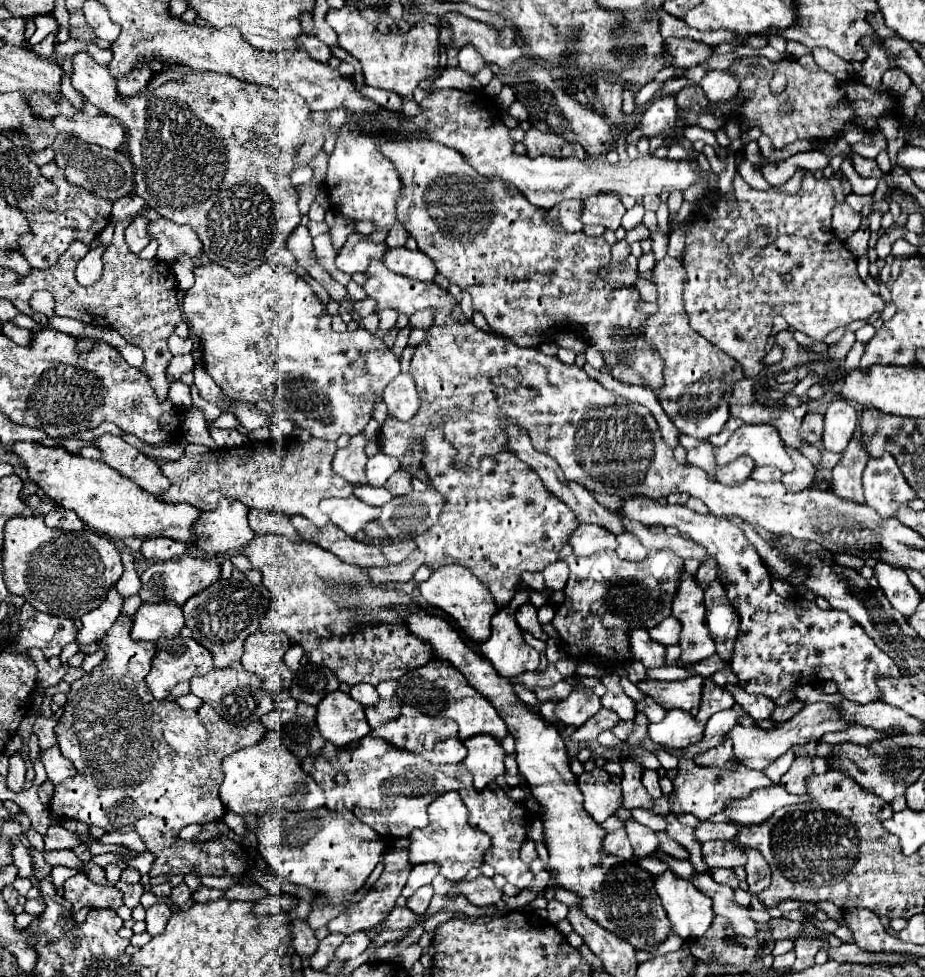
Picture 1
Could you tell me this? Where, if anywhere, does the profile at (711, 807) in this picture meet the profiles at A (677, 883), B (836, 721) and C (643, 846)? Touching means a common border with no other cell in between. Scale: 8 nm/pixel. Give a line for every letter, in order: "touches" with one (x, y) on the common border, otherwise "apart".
A: apart
B: touches (751, 767)
C: apart

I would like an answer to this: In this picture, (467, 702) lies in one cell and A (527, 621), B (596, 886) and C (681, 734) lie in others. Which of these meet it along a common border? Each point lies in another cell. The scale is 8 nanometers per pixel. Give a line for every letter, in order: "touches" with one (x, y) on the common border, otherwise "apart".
A: apart
B: touches (476, 690)
C: apart

